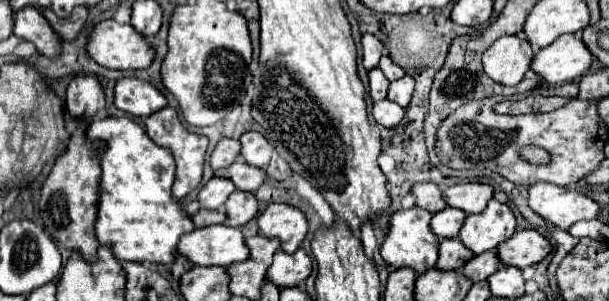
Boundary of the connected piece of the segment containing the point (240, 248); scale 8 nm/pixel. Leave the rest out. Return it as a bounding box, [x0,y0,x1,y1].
[178,224,250,266]

